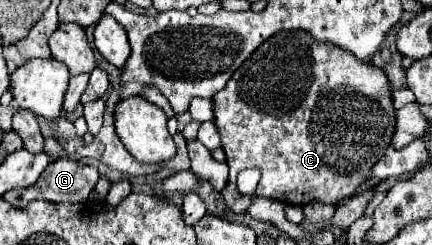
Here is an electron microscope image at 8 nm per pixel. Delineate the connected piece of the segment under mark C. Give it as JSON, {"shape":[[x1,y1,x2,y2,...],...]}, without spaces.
{"shape":[[282,31,274,37,270,37,266,43,262,43,252,53,252,57,246,59,246,63,242,63,242,67,238,67,234,71,234,75,224,85,224,89,220,89,212,97,212,103,214,103,214,123,220,133,222,149,226,153,226,163,230,167,230,179,228,179,228,185,222,189,222,197,234,213,246,213,246,209,250,205,250,195,242,195,236,187,236,175,242,169,250,169,250,167,256,167,262,173,258,187,256,187,256,195,270,197,270,199,276,199,280,203,290,203,290,205,306,205,310,201,324,201,324,203,336,205,340,199,346,199,346,195,354,195,356,189,366,181,370,167,382,157,382,151,386,151,390,147,390,135,394,135,396,109,392,107,390,83,388,83,384,71,378,67,370,67,370,63,354,59,354,55,350,55,348,51,338,51,336,47,330,47,324,43,314,43,314,37,306,35,306,31]]}

